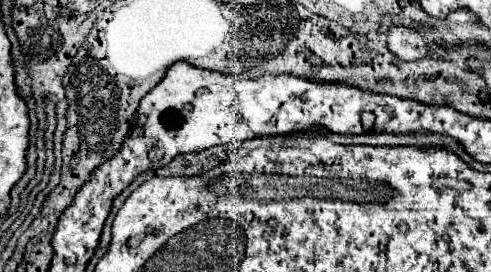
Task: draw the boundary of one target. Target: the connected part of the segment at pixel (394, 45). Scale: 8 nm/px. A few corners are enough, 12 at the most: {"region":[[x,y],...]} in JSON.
{"region":[[389,26],[387,48],[399,60],[429,56],[429,44],[415,42],[415,28]]}

